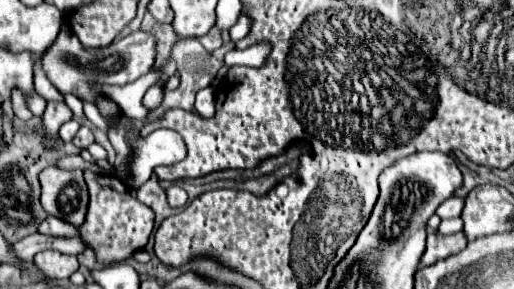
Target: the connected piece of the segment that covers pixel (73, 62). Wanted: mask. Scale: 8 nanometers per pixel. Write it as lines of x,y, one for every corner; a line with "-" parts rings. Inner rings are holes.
59,32
55,42
41,56
41,68
61,94
73,94
97,106
103,94
95,86
125,86
147,74
155,62
155,38
145,32
133,32
123,40
115,40
107,48
85,48
71,32

